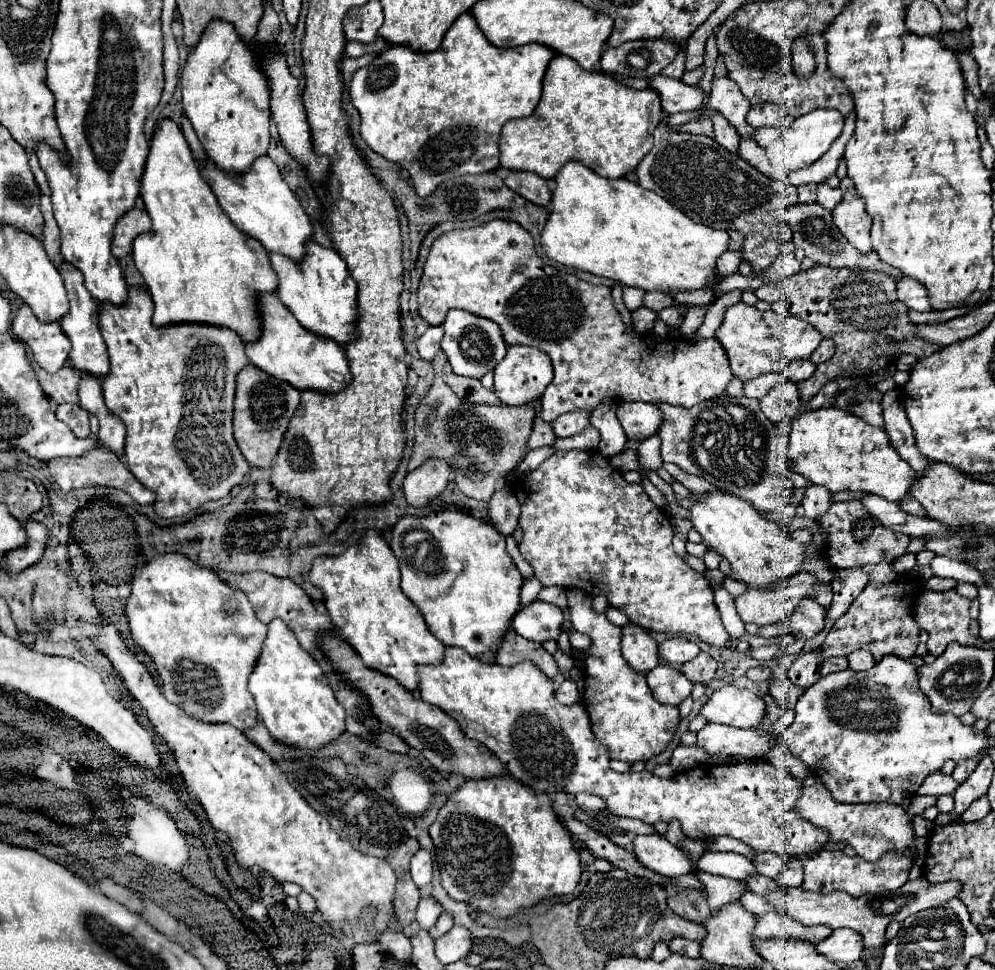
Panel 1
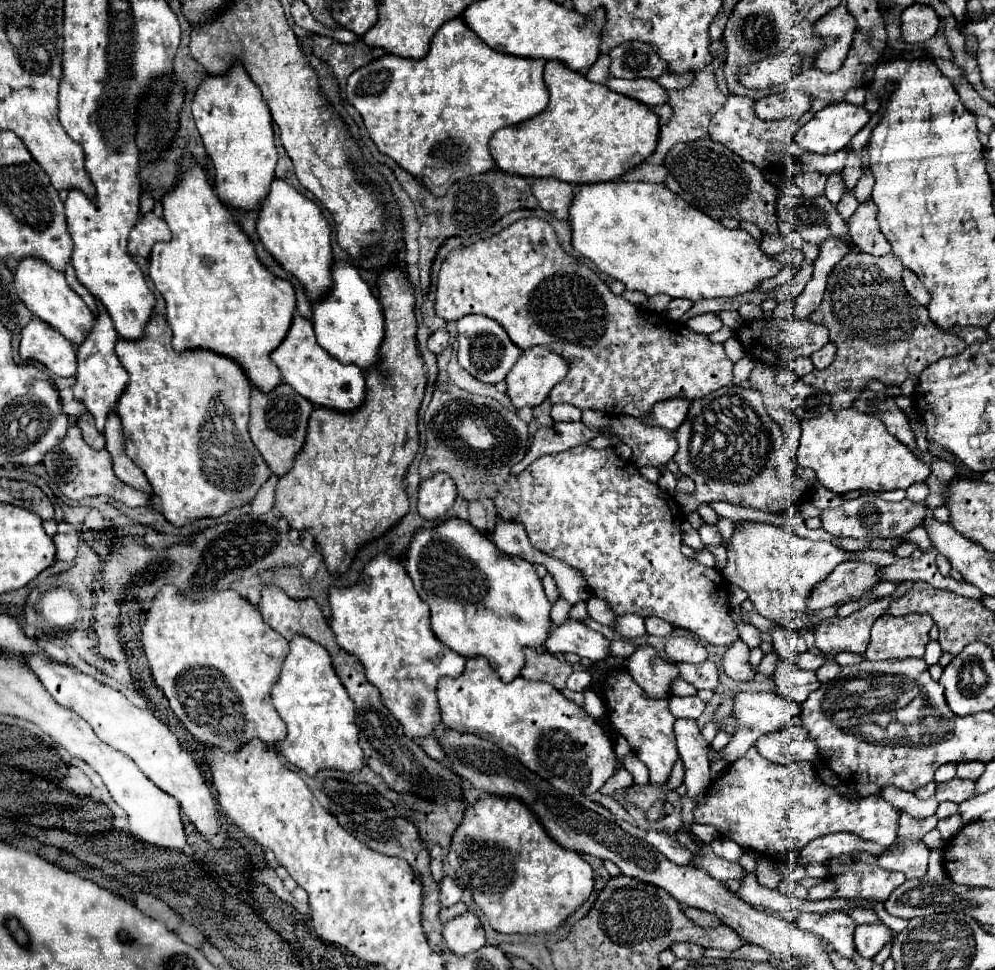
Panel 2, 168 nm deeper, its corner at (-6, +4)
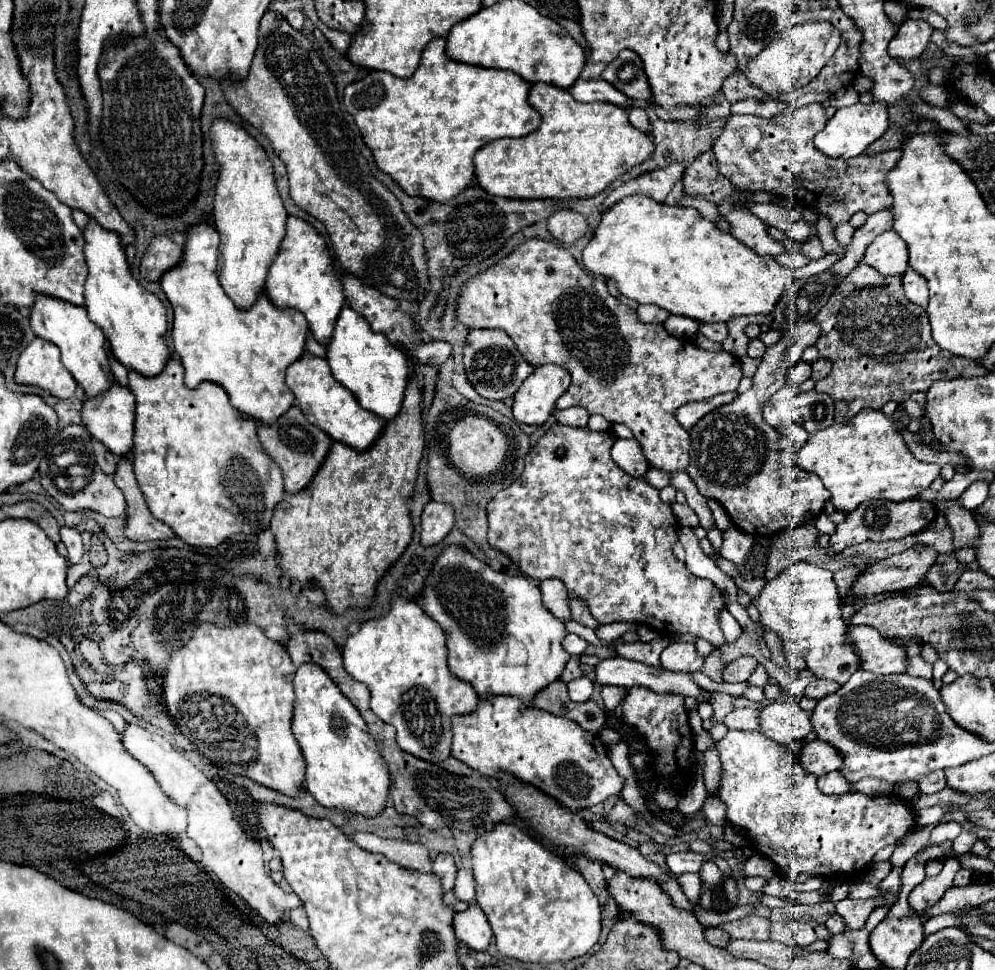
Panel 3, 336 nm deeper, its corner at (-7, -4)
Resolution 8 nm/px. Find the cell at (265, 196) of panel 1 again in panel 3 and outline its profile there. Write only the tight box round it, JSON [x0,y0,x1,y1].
[266,215,344,345]

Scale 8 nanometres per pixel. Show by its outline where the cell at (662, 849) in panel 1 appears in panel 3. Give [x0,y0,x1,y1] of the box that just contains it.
[666,851,710,875]

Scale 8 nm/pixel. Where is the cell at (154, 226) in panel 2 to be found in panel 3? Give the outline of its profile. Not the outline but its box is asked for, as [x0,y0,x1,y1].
[140,235,184,281]

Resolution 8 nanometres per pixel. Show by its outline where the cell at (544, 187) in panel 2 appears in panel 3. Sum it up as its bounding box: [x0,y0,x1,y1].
[548,209,588,245]

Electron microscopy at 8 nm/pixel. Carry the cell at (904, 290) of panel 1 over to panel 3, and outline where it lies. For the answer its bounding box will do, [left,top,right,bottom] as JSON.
[902,269,928,307]

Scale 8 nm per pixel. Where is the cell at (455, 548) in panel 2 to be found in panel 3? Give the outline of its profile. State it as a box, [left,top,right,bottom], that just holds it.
[420,547,570,707]

